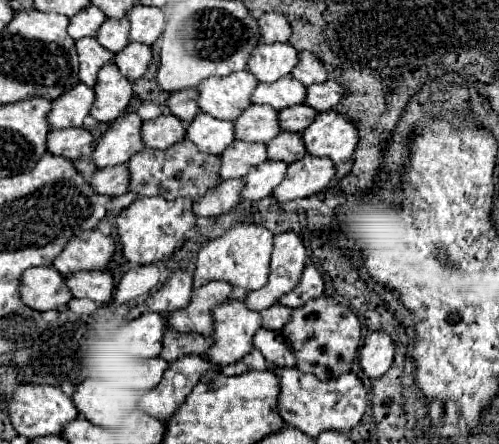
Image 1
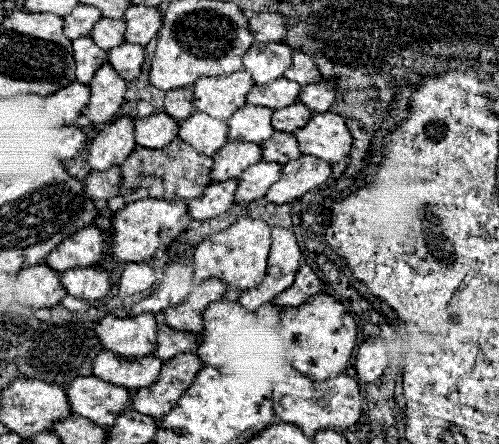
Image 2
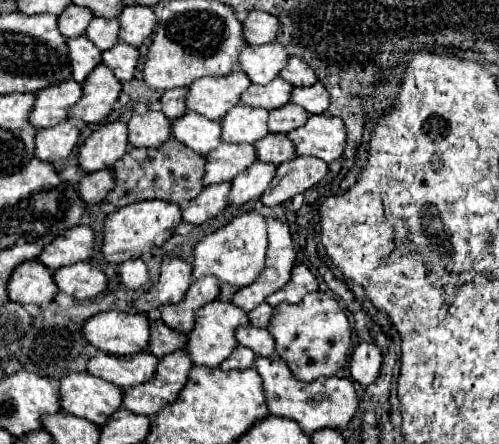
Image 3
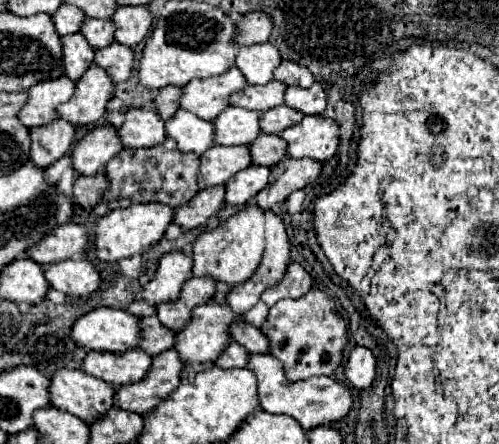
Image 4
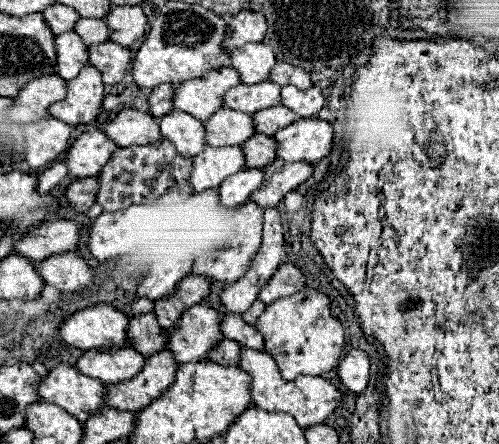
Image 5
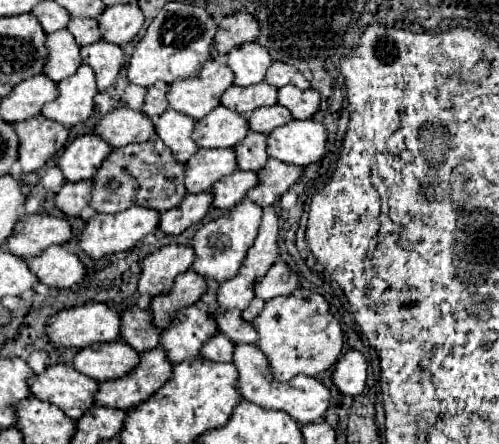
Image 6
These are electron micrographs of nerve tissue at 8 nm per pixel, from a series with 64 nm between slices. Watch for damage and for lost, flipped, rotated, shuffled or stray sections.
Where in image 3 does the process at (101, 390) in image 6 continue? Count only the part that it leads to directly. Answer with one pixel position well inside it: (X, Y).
(149, 398)

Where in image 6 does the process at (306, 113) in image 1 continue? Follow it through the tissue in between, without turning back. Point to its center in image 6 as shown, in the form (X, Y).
(263, 120)

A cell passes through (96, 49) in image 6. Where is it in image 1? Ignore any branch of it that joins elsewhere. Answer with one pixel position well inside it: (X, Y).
(133, 62)

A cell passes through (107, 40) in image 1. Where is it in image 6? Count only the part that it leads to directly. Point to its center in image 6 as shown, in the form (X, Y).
(86, 31)

